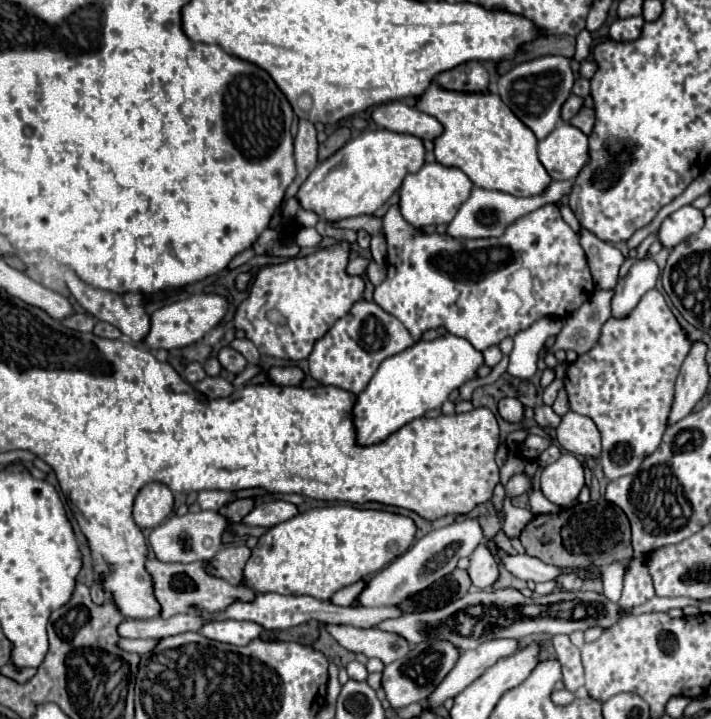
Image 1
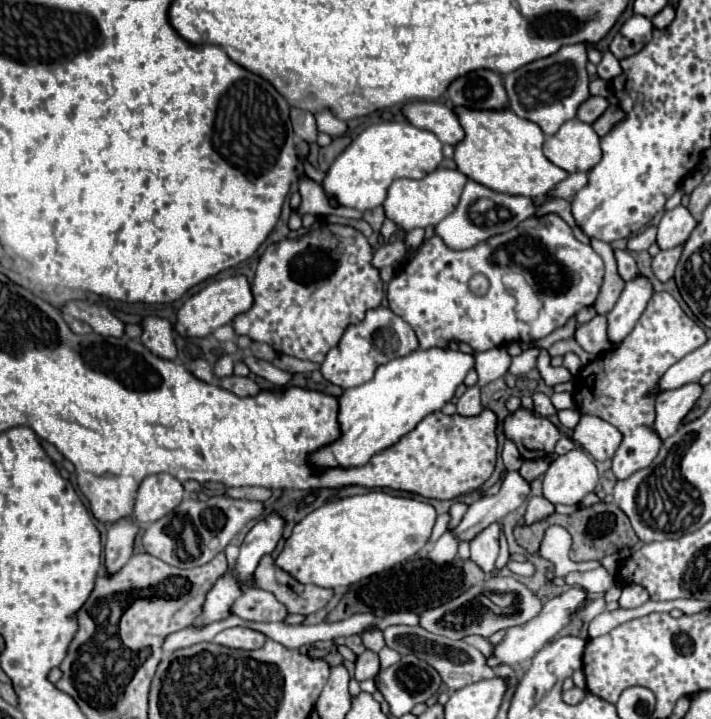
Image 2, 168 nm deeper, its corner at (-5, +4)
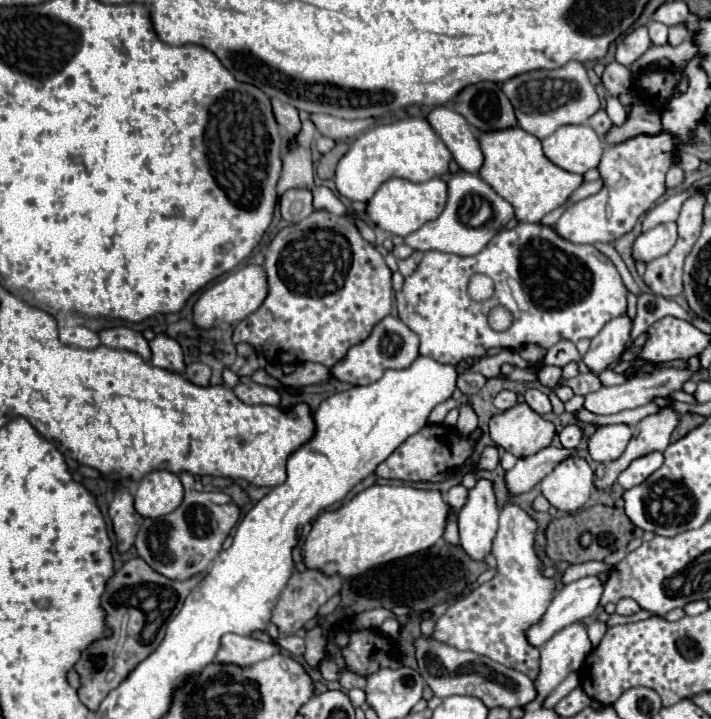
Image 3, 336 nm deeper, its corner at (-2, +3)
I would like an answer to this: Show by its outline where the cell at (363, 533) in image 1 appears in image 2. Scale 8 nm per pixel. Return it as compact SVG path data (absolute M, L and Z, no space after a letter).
M384 491L338 499L298 521L274 563L304 585L312 583L326 589L350 587L418 553L426 545L434 521L436 511L432 505L418 499L392 497Z

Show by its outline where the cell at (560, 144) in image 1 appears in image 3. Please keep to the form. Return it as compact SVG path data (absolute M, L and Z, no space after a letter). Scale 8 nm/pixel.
M561 126L549 138L543 140L545 156L559 168L575 174L585 174L597 168L603 144L601 138L589 126Z

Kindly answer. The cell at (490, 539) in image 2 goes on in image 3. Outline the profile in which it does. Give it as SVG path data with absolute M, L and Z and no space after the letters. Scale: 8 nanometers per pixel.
M479 478L469 490L465 506L459 510L457 526L463 550L473 560L483 560L491 552L491 544L497 532L497 502L493 484L487 478Z

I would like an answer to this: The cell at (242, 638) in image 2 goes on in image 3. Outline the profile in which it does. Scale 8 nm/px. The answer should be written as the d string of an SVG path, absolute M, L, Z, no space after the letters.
M225 634L221 638L221 650L217 652L217 662L239 664L241 668L249 668L251 664L257 664L259 660L271 658L275 652L277 648L273 644L267 644L249 636Z

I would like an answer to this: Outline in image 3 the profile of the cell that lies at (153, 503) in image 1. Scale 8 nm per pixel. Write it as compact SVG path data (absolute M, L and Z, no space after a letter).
M157 470L147 474L135 492L135 510L145 518L159 518L183 502L183 486L177 474Z

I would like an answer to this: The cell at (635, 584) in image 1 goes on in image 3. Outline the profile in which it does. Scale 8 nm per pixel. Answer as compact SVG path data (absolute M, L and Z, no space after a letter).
M623 598L623 600L617 602L617 614L621 614L621 616L629 616L629 614L635 614L639 610L641 610L639 604L631 598Z

